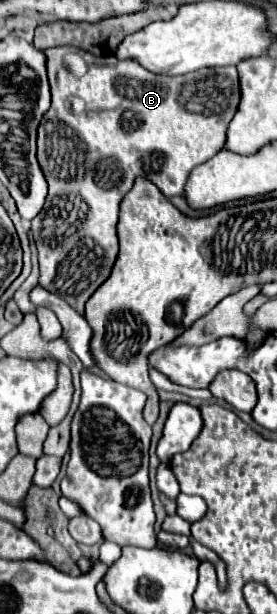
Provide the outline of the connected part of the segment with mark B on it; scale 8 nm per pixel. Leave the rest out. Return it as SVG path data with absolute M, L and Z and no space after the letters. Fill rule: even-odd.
M52 47L44 51L46 55L46 67L48 67L48 79L50 79L50 89L52 89L52 107L44 113L40 125L38 125L38 163L40 169L48 181L48 195L46 195L46 205L44 209L32 219L32 237L36 241L38 247L38 261L40 261L40 285L62 297L70 307L74 307L76 311L84 313L84 303L90 299L90 295L108 279L112 265L118 257L118 233L116 233L116 223L118 223L118 211L120 211L120 201L122 197L132 189L132 183L138 175L148 177L150 181L154 181L166 197L174 197L174 195L182 195L184 193L184 185L188 181L188 175L194 167L206 163L208 159L212 159L226 141L226 129L228 123L232 121L238 103L240 103L240 85L238 85L238 71L236 67L212 67L212 69L200 69L196 73L186 73L180 77L168 77L168 75L156 75L156 73L148 73L140 63L136 61L120 61L114 55L108 57L96 57L88 51L82 51L78 47ZM180 101L192 101L192 109L208 109L206 111L188 111ZM132 147L138 149L140 155L132 153Z

